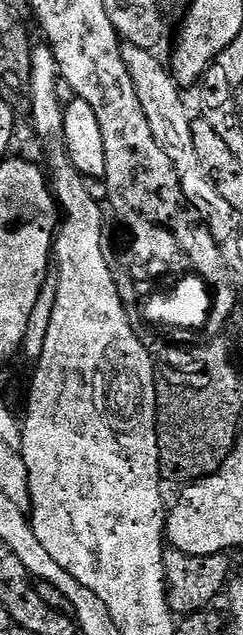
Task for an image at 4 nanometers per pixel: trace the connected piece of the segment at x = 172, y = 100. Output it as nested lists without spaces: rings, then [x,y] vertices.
[[[123,45],[125,67],[129,67],[129,79],[133,79],[133,87],[137,87],[137,99],[141,99],[141,108],[145,110],[145,119],[149,119],[149,127],[153,127],[153,139],[161,146],[161,151],[169,155],[175,168],[180,171],[195,169],[199,164],[197,151],[193,148],[192,114],[187,114],[187,105],[183,102],[181,87],[171,75],[171,70],[155,58],[156,54],[149,49]]]

